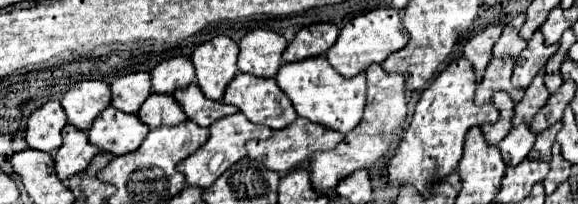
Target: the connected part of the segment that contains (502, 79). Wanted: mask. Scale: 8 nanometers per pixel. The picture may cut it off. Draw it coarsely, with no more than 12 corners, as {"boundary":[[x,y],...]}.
{"boundary":[[493,57],[477,87],[475,103],[489,103],[505,89],[513,101],[523,97],[511,85],[513,57]]}

